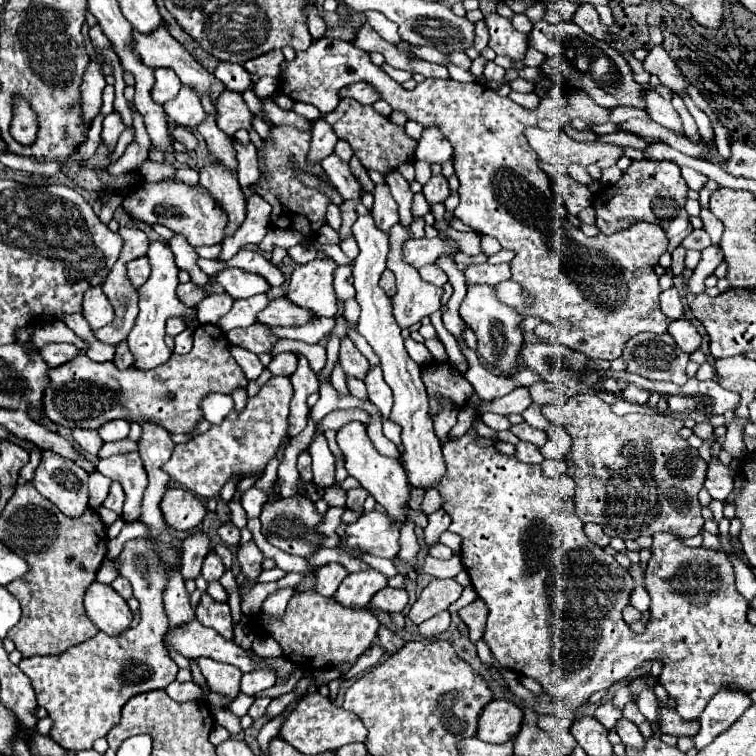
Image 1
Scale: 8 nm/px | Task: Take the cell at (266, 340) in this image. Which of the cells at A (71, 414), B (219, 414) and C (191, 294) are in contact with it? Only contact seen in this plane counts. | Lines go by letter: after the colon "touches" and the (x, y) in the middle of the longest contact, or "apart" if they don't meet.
A: touches (227, 338)
B: apart
C: apart

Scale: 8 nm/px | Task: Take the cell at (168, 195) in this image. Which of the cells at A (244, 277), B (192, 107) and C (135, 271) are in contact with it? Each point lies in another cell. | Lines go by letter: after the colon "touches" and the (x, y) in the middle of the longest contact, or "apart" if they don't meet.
A: apart
B: apart
C: apart

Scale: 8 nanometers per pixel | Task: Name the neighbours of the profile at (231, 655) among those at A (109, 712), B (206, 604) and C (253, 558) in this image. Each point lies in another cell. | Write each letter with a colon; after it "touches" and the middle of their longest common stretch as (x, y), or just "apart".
A: touches (164, 638)
B: touches (213, 630)
C: apart

